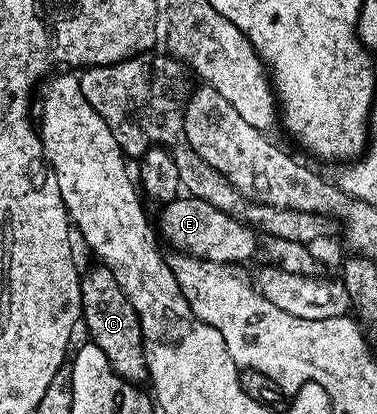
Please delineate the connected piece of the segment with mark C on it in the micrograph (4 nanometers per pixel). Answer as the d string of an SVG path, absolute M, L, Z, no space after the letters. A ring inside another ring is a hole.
M96 263L94 267L88 272L86 269L79 281L83 307L81 324L82 327L87 327L86 339L100 348L111 364L111 368L122 380L128 380L136 386L142 385L148 379L147 359L137 310L133 310L129 298L125 298L125 290L117 286L117 278L113 278L113 270L100 263Z

